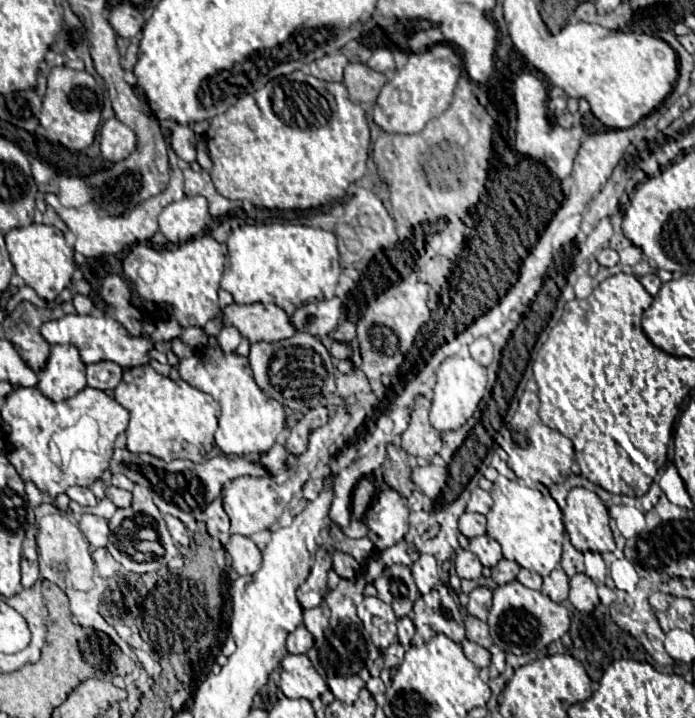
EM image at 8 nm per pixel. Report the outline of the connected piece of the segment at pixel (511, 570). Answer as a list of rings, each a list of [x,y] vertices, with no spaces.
[[[502,558],[502,560],[492,568],[492,580],[494,580],[496,584],[500,584],[500,586],[502,586],[502,584],[508,584],[508,582],[512,582],[512,580],[516,578],[518,570],[520,570],[520,566],[518,566],[516,562]]]

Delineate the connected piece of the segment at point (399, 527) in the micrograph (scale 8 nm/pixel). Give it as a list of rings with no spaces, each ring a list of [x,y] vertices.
[[[390,486],[378,490],[362,522],[368,526],[368,538],[378,550],[394,546],[408,532],[408,504]]]

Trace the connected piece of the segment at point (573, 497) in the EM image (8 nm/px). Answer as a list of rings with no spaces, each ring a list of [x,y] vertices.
[[[572,488],[562,514],[564,528],[576,550],[612,552],[616,548],[612,530],[608,526],[608,510],[594,492],[586,488]]]

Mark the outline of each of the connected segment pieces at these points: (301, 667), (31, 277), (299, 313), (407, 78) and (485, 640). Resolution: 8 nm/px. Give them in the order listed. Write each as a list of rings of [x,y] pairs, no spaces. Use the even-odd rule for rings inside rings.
[[[286,654],[280,662],[280,668],[282,674],[278,688],[288,698],[316,700],[328,690],[324,678],[316,672],[306,654]]]
[[[46,224],[14,228],[6,234],[6,246],[16,274],[26,282],[26,286],[34,288],[40,298],[52,302],[64,288],[68,288],[74,274],[74,250],[66,244],[64,234],[58,228]]]
[[[332,298],[332,300],[300,306],[290,316],[290,322],[296,328],[296,332],[308,332],[312,336],[326,336],[336,328],[340,316],[342,316],[342,300]]]
[[[436,44],[420,54],[410,54],[408,64],[396,70],[394,78],[380,90],[374,106],[374,122],[392,134],[418,134],[424,126],[440,116],[452,102],[456,82],[462,74],[460,56],[446,44]]]
[[[466,616],[466,638],[484,646],[484,648],[490,648],[492,646],[492,638],[490,638],[490,632],[488,632],[488,624],[478,620],[478,618],[472,618],[472,616]]]

